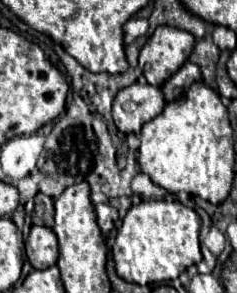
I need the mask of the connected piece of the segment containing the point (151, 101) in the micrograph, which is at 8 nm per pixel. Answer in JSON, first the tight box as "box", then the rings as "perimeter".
{"box":[113,83,165,135],"perimeter":[[[133,83],[121,89],[113,101],[113,121],[121,133],[139,135],[141,127],[165,107],[163,91],[149,83]]]}

